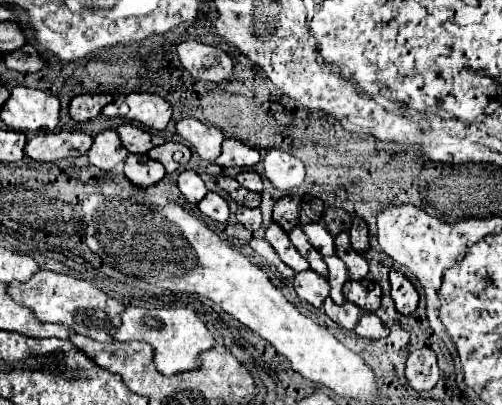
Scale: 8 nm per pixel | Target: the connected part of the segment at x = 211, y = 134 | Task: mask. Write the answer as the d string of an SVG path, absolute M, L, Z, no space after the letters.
M182 119L176 123L176 133L206 161L216 161L222 149L224 135L220 129L206 127L198 119Z

